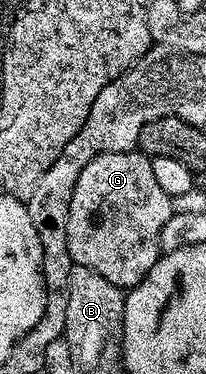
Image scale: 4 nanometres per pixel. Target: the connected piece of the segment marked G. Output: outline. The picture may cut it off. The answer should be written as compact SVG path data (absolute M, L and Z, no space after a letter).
M139 149L124 151L123 153L102 151L100 155L94 157L85 166L83 173L79 173L79 177L77 178L77 184L73 190L71 205L67 213L67 249L71 253L76 266L86 267L103 277L107 277L107 281L111 281L111 285L115 285L116 287L122 289L134 287L135 285L139 285L139 281L143 281L143 277L157 264L158 259L161 258L163 252L161 242L159 241L159 233L163 233L163 225L167 225L167 221L173 216L173 213L173 196L166 193L163 185L159 185L159 181L155 181L155 169L153 168L153 159L150 156L145 155Z

